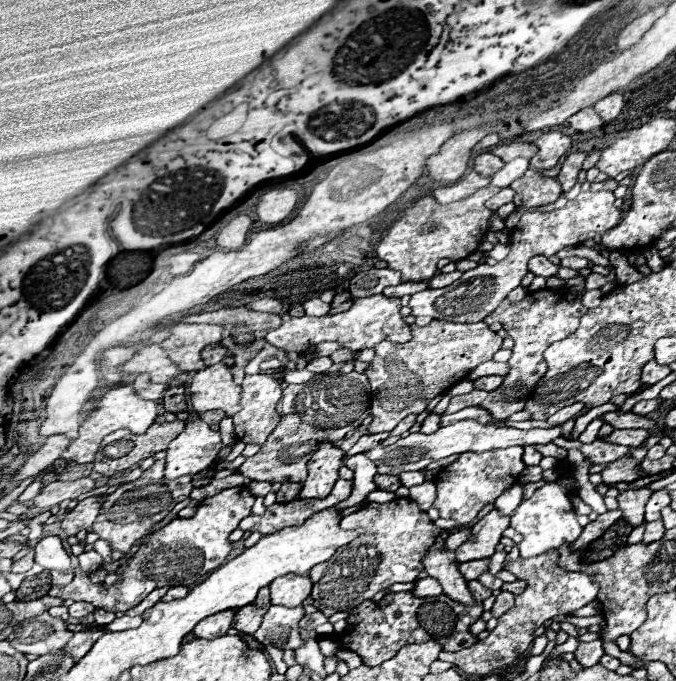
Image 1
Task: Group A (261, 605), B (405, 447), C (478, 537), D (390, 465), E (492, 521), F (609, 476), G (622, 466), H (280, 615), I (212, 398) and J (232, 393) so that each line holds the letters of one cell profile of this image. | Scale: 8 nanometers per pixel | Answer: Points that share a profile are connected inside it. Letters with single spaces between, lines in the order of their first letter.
A
B D
C E
F G
H
I J

